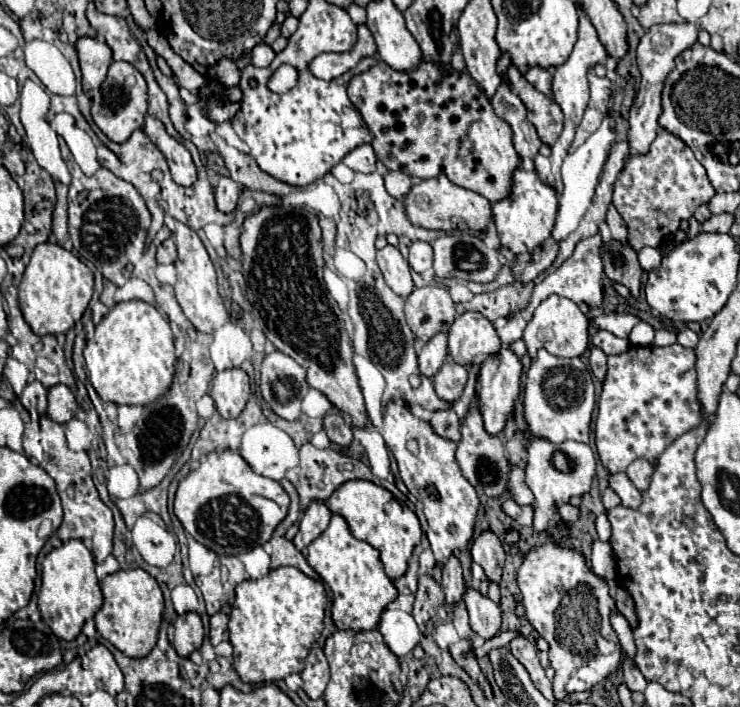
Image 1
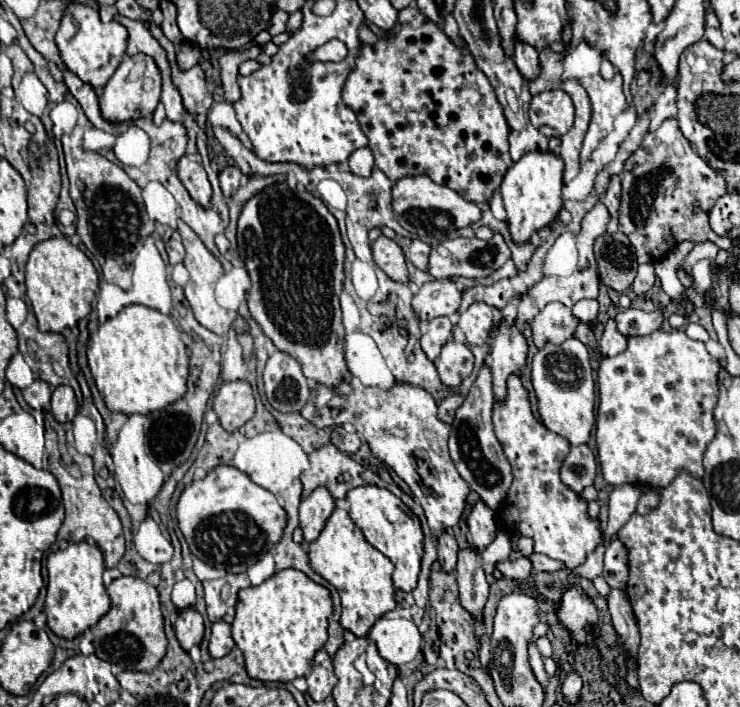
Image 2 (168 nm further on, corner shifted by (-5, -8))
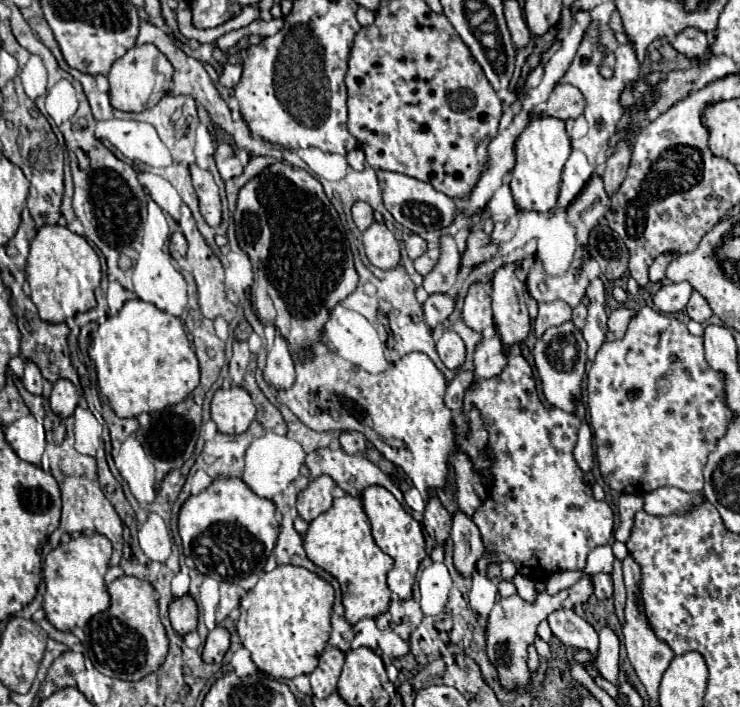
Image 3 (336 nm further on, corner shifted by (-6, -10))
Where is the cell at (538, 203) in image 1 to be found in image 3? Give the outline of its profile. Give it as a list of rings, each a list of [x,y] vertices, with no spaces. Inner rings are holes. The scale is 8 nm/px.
[[[532,115],[530,125],[522,131],[516,141],[516,167],[510,173],[510,189],[518,209],[548,213],[556,201],[560,191],[560,175],[566,159],[570,157],[570,139],[564,129],[564,121],[554,117]]]

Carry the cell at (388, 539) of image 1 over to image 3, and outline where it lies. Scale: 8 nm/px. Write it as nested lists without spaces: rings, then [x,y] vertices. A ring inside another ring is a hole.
[[[372,485],[368,489],[364,489],[360,493],[360,501],[364,507],[364,513],[372,525],[372,537],[374,543],[388,553],[394,559],[394,567],[388,573],[388,587],[394,595],[398,595],[400,599],[408,599],[412,595],[412,585],[414,585],[414,577],[416,571],[420,567],[420,561],[426,557],[426,549],[424,549],[424,535],[422,535],[422,527],[420,523],[396,501],[396,497],[386,491],[384,487]]]

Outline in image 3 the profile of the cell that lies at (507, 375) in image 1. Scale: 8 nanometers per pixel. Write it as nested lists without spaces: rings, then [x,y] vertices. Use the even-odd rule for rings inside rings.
[[[506,265],[502,269],[496,271],[494,279],[492,279],[492,313],[494,313],[494,325],[496,325],[496,333],[500,335],[500,339],[504,339],[504,347],[508,347],[508,355],[514,353],[528,337],[530,333],[530,317],[528,317],[528,309],[526,309],[526,285],[522,281],[518,281],[516,277],[518,267],[516,265]]]

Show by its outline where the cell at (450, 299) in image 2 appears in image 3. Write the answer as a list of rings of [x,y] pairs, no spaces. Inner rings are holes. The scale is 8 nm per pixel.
[[[444,237],[440,243],[442,255],[438,265],[434,267],[434,271],[430,271],[424,277],[424,289],[428,295],[436,295],[436,293],[448,293],[454,285],[456,285],[456,275],[460,269],[460,253],[456,249],[454,237]]]

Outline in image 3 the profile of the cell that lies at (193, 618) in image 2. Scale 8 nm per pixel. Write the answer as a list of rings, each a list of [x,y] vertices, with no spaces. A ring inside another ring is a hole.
[[[190,595],[178,597],[170,603],[170,621],[174,631],[184,637],[186,633],[196,631],[198,625],[198,607]]]

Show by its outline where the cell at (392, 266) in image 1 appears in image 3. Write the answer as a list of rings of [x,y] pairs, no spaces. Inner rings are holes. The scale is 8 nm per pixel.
[[[374,223],[370,229],[362,233],[362,239],[366,257],[374,267],[390,271],[392,267],[400,265],[400,243],[388,231],[386,225]]]

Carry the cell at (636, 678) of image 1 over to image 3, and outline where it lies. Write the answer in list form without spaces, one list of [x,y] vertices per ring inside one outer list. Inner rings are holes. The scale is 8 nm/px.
[[[598,573],[592,575],[592,587],[594,587],[594,595],[598,599],[610,599],[612,597],[612,577]]]

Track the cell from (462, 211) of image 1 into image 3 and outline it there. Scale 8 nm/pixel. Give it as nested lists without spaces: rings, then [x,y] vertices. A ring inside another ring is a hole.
[[[378,171],[380,187],[382,187],[382,197],[384,197],[384,207],[392,213],[392,217],[406,229],[410,229],[416,235],[424,235],[428,231],[438,231],[446,229],[454,223],[456,219],[456,201],[442,191],[436,191],[430,183],[412,179],[404,173],[392,173],[392,171]]]

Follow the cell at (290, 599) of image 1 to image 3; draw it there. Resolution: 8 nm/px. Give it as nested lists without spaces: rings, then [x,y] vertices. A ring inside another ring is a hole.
[[[278,565],[274,571],[264,573],[254,589],[250,589],[240,601],[240,619],[236,621],[236,629],[240,635],[240,643],[250,651],[256,667],[276,679],[294,679],[296,675],[308,675],[316,669],[318,657],[324,651],[324,645],[330,639],[330,613],[334,605],[334,589],[330,583],[320,579],[316,573],[294,567],[294,565]]]

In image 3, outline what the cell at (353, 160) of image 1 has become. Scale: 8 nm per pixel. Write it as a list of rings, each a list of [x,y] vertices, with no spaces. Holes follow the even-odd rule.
[[[352,149],[352,151],[346,155],[346,161],[348,161],[348,165],[350,165],[352,169],[362,171],[362,169],[364,169],[364,151]]]

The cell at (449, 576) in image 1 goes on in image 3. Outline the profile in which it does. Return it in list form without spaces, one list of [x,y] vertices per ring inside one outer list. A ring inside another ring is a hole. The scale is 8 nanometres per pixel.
[[[432,497],[424,511],[424,527],[436,545],[444,545],[452,531],[452,515],[442,507],[442,503]]]

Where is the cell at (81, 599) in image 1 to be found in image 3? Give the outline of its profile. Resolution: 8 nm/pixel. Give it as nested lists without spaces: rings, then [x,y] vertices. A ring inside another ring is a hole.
[[[80,535],[70,539],[70,543],[62,543],[52,549],[44,563],[44,611],[46,619],[58,631],[72,631],[74,627],[84,627],[94,615],[106,611],[110,607],[110,595],[106,591],[104,575],[110,563],[112,545],[100,535]]]

